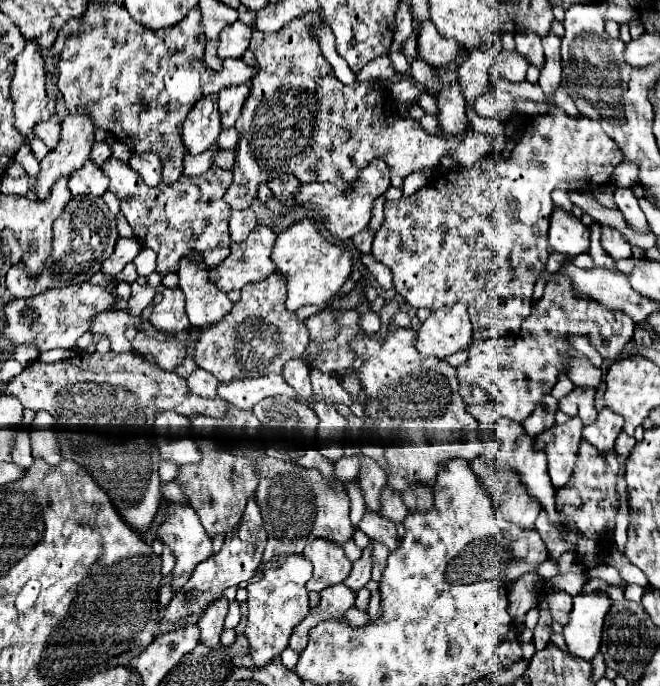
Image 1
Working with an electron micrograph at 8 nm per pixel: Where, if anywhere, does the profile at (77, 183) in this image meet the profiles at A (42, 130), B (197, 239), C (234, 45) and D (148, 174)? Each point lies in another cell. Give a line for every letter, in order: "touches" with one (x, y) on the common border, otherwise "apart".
A: apart
B: touches (107, 176)
C: apart
D: apart

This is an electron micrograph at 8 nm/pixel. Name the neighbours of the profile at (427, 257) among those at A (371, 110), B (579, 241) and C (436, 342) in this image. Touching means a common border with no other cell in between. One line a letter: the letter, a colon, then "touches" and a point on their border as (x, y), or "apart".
A: touches (474, 164)
B: touches (548, 230)
C: touches (467, 312)

